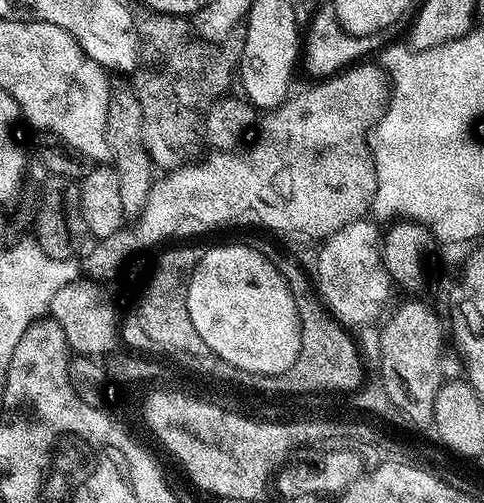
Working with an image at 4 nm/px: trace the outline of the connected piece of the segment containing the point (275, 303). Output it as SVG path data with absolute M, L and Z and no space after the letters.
M213 246L206 249L189 278L187 312L191 312L191 324L195 324L195 332L199 332L203 344L235 368L249 373L279 374L287 372L299 356L301 321L289 282L277 271L268 253L260 254L253 246Z

